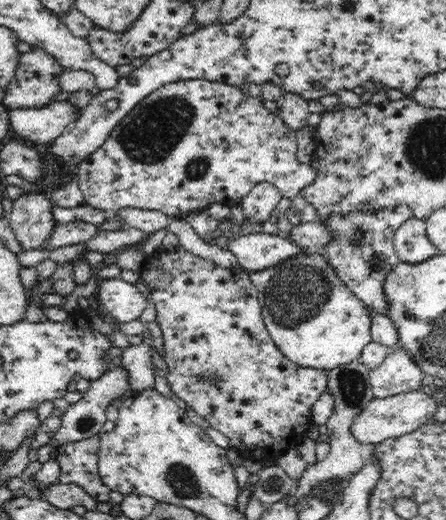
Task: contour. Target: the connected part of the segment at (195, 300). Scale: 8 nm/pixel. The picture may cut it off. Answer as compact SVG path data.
M178 246L173 251L165 250L160 247L150 257L150 261L145 268L144 282L150 289L150 297L155 305L156 318L155 322L161 329L159 333L163 339L162 357L166 362L168 372L165 373L166 381L170 384L172 391L186 403L189 409L195 411L200 417L204 417L209 421L209 425L214 429L223 433L230 439L231 445L236 449L242 449L246 453L250 453L252 457L258 459L261 463L279 457L281 452L292 449L299 445L301 441L307 437L306 433L314 426L311 417L311 411L314 402L327 389L327 370L317 370L314 368L301 368L298 364L290 361L276 347L273 339L269 336L269 331L263 320L262 308L259 302L258 290L250 280L250 273L246 273L241 269L241 273L236 273L236 269L226 269L221 265L217 265L212 260L207 260L200 256L196 256L188 252L183 247Z

